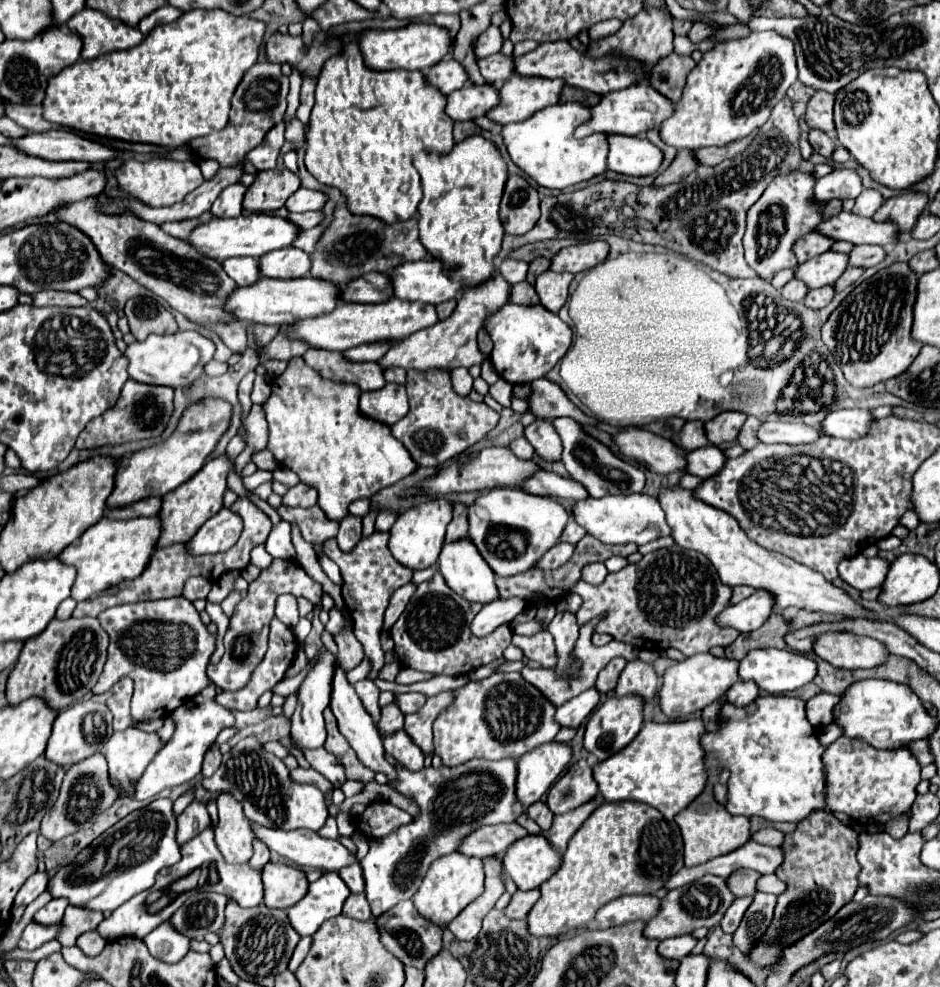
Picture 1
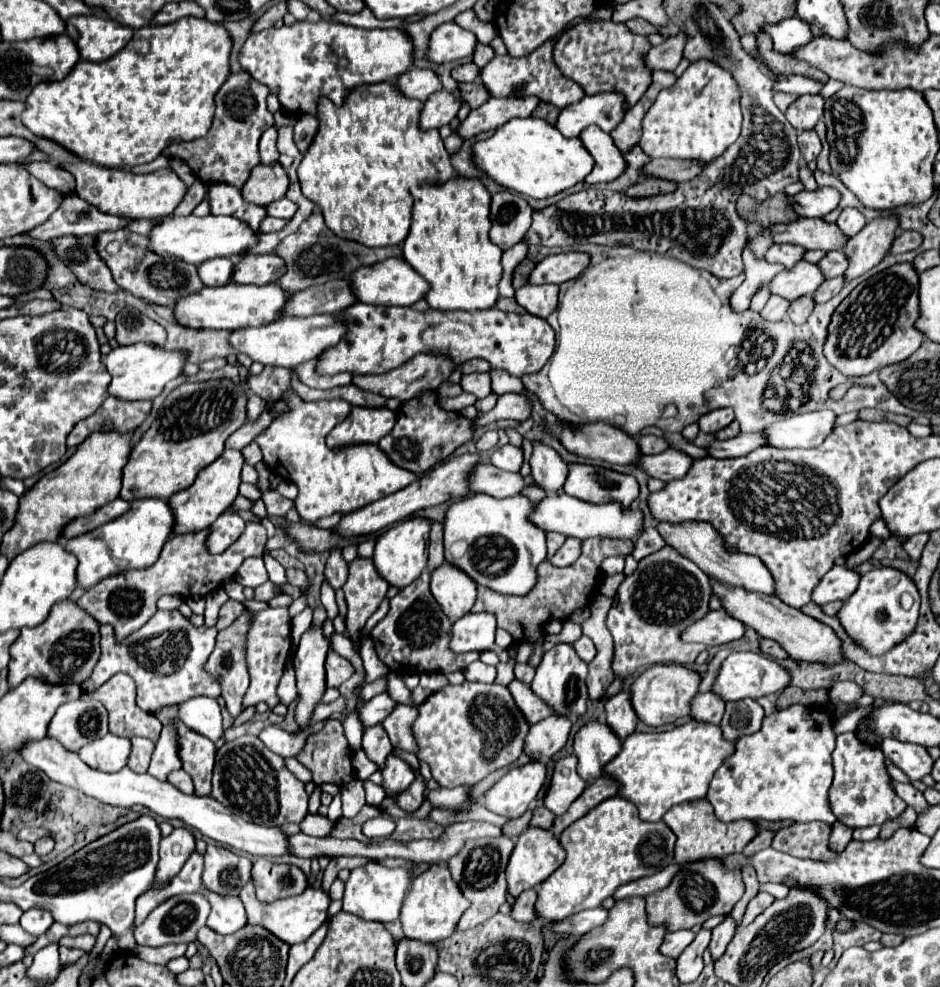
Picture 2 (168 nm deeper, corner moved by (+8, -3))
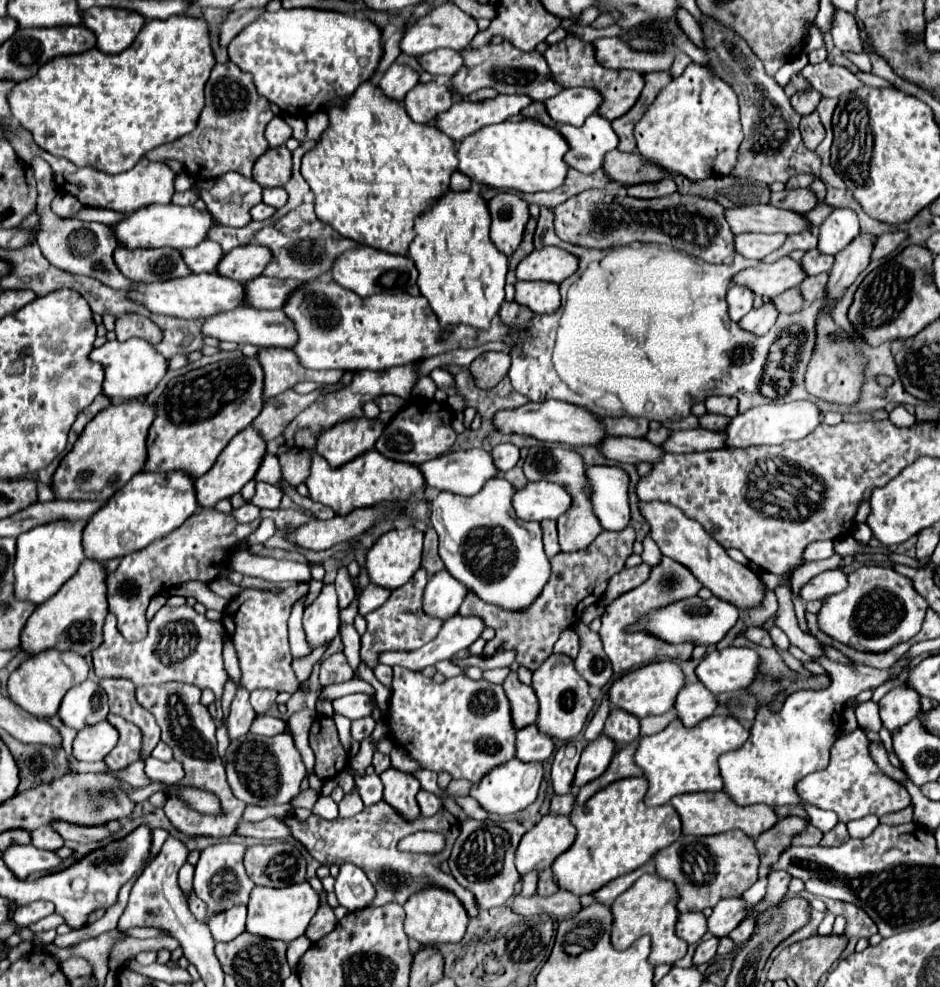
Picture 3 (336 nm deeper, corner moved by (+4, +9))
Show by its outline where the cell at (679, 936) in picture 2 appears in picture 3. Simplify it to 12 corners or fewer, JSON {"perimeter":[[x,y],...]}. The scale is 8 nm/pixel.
{"perimeter":[[682,913],[676,933],[698,943],[706,927],[704,913]]}

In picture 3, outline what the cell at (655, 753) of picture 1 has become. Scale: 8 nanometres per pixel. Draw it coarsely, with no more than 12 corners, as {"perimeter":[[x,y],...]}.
{"perimeter":[[734,717],[640,737],[646,805],[720,791],[718,757],[746,743]]}

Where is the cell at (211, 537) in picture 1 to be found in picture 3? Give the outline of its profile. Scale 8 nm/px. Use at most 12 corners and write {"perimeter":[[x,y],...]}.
{"perimeter":[[252,503],[232,511],[236,521],[250,523],[260,513]]}

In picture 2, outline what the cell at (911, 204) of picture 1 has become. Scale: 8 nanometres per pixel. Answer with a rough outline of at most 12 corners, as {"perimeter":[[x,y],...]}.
{"perimeter":[[896,215],[876,217],[844,253],[846,279],[878,265],[896,239]]}

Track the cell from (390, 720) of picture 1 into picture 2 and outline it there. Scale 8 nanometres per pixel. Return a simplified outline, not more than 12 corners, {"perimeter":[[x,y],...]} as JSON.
{"perimeter":[[380,723],[364,729],[362,749],[384,767],[392,751]]}

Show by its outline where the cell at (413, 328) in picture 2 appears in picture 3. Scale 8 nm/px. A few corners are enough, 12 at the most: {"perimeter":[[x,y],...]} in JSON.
{"perimeter":[[306,281],[282,311],[306,369],[384,371],[480,341],[424,297]]}

